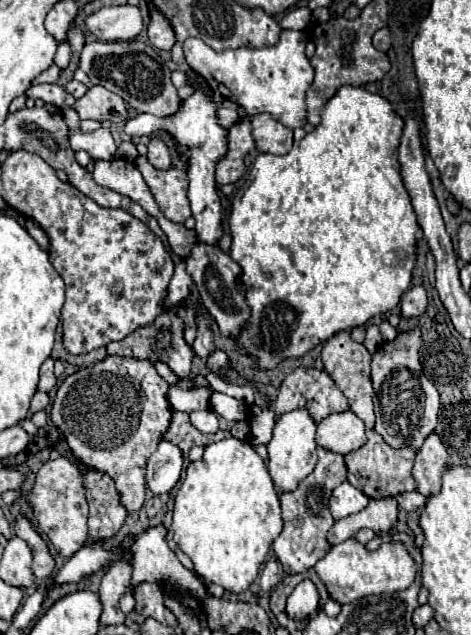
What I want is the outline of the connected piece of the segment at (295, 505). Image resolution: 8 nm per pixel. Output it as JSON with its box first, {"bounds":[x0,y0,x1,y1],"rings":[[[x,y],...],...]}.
{"bounds":[273,447,347,573],"rings":[[[317,447],[319,461],[311,475],[307,475],[299,487],[291,493],[281,493],[281,509],[283,509],[283,531],[273,543],[273,551],[281,561],[285,573],[303,573],[311,569],[321,557],[325,557],[331,549],[327,543],[327,531],[333,527],[333,517],[329,513],[329,497],[331,491],[347,479],[347,467],[343,455]]]}

